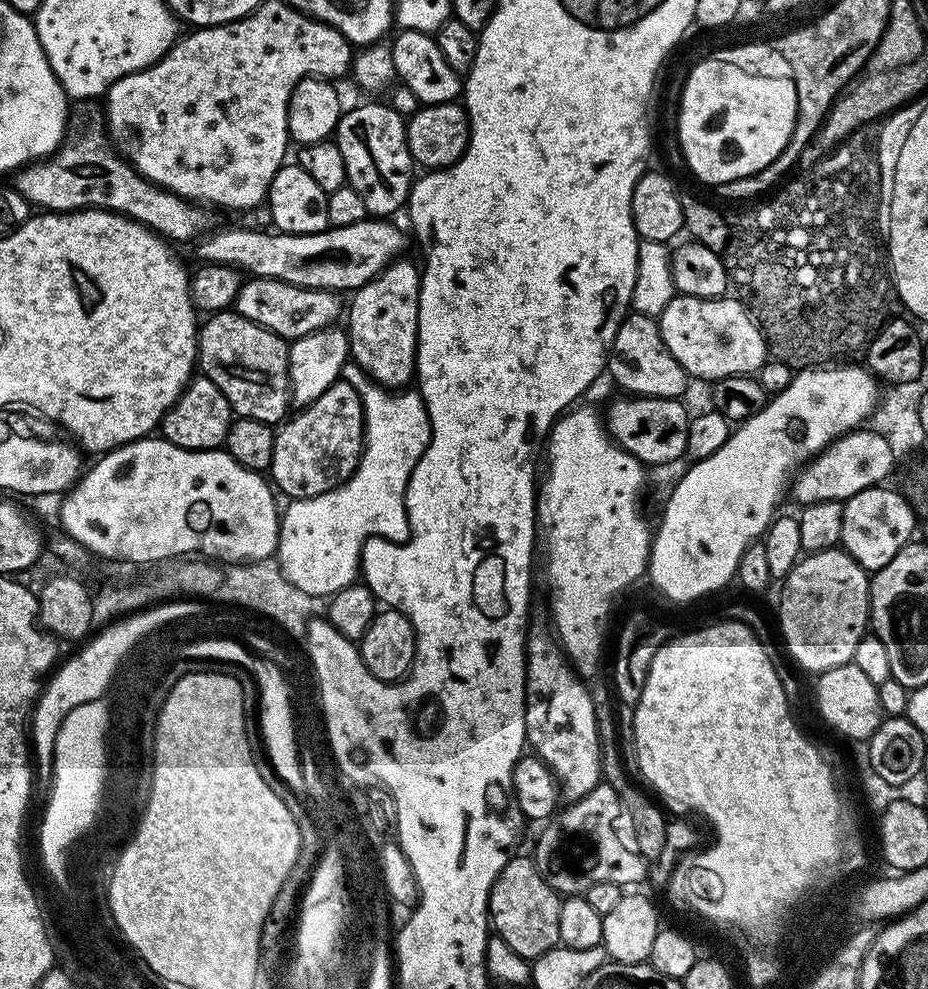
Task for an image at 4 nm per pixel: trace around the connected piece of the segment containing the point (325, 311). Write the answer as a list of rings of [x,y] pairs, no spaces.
[[[257,276],[241,283],[234,308],[242,318],[250,318],[250,322],[269,328],[274,334],[291,342],[306,334],[314,334],[314,330],[333,327],[339,321],[336,319],[342,316],[340,300],[341,297],[335,292],[303,288],[285,280],[269,280],[267,276]]]

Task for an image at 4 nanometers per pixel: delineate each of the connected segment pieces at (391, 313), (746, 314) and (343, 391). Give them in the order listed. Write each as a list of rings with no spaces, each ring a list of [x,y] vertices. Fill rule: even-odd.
[[[397,258],[370,282],[355,289],[350,296],[352,305],[346,308],[351,359],[368,375],[369,381],[384,388],[411,385],[416,374],[420,273],[421,269],[417,265],[415,268],[408,258]]]
[[[677,294],[658,318],[666,350],[678,358],[689,377],[715,382],[727,376],[759,372],[766,359],[766,341],[759,324],[739,299],[708,299]]]
[[[341,378],[334,386],[330,386],[330,390],[326,390],[326,394],[322,394],[322,398],[295,414],[296,417],[293,415],[285,419],[276,432],[270,480],[279,491],[281,488],[285,492],[285,497],[305,500],[307,496],[326,494],[332,488],[337,488],[350,479],[352,471],[360,464],[360,453],[364,451],[364,404],[358,390]]]

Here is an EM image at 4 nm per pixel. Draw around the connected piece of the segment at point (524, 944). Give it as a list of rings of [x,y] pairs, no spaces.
[[[513,855],[506,866],[502,866],[490,890],[488,919],[491,931],[500,936],[502,942],[506,942],[510,950],[514,950],[514,954],[531,962],[560,944],[558,918],[562,897],[549,886],[546,878],[542,878],[542,874],[536,869],[535,859],[528,857],[527,860],[520,855]]]

